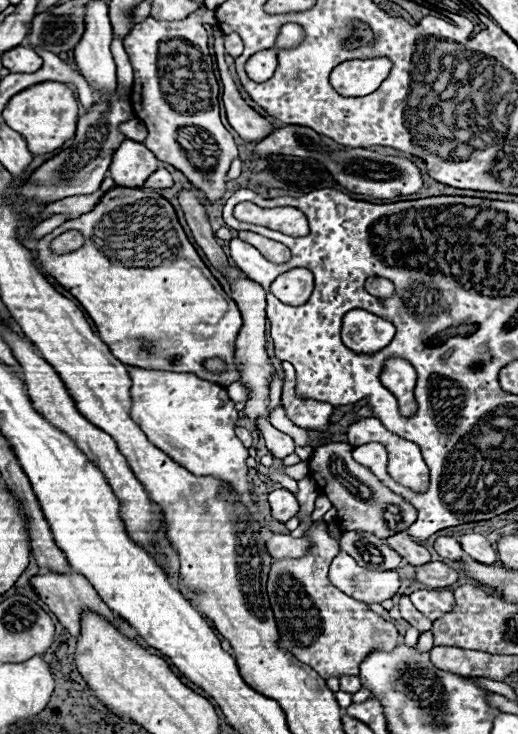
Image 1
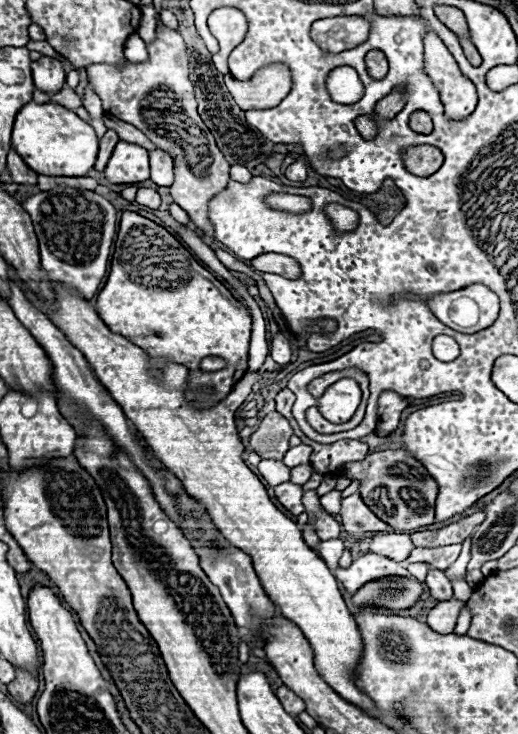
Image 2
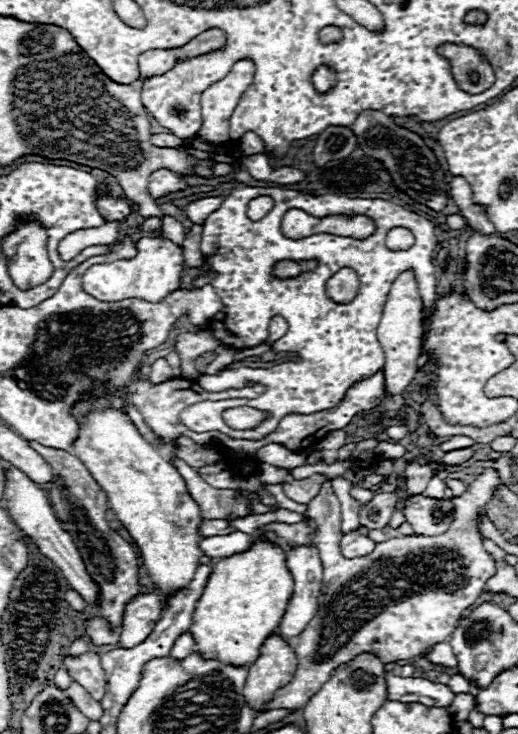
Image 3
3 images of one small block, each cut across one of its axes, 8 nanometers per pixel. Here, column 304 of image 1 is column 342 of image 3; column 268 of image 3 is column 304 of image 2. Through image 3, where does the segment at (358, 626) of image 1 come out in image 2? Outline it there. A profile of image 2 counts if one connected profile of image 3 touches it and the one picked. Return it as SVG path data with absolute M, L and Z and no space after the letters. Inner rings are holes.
M280 686L280 688L276 690L276 696L280 698L280 702L282 702L284 710L286 710L286 712L290 712L290 714L294 714L294 716L306 710L304 700L302 700L300 696L296 696L296 694L294 694L290 688L286 688L286 686Z

